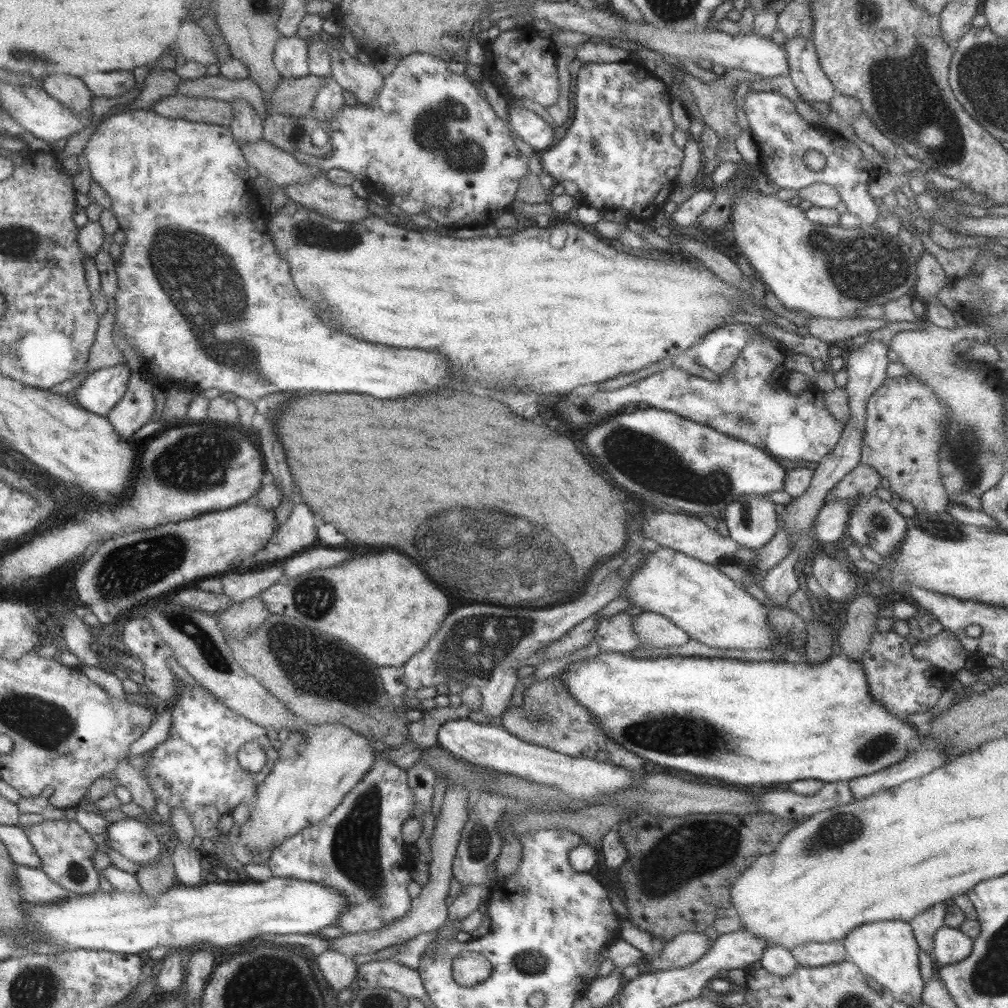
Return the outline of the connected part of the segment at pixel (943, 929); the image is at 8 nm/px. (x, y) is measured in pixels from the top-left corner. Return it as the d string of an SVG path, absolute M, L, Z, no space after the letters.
M944 924L933 935L932 958L936 966L955 964L965 958L972 947L972 938L965 936L959 929Z

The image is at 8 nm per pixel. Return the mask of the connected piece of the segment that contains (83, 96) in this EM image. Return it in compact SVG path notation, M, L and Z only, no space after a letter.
M51 74L40 86L51 98L67 107L74 114L90 114L92 94L79 78L65 74Z

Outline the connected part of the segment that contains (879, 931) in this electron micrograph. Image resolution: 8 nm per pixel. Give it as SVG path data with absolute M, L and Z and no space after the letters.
M891 920L865 923L850 930L840 943L859 972L879 984L895 1002L912 1007L922 1002L920 996L924 983L919 974L920 950L908 922Z

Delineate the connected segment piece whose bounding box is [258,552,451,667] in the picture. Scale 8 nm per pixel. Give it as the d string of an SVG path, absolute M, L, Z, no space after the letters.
M361 554L339 566L272 584L258 596L271 614L287 615L357 648L376 667L401 667L431 639L449 614L447 596L403 554Z

